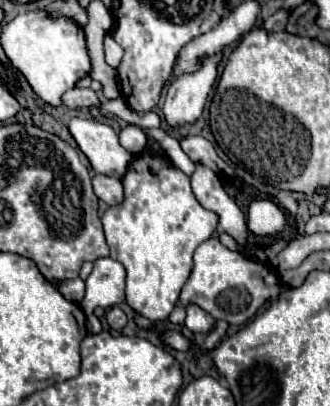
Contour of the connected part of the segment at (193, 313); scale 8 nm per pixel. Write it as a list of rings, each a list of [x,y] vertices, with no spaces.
[[[190,304],[190,306],[186,308],[186,322],[184,322],[184,324],[186,324],[186,328],[188,328],[190,332],[208,334],[208,332],[214,328],[216,320],[214,320],[208,312],[204,312],[202,308]]]

